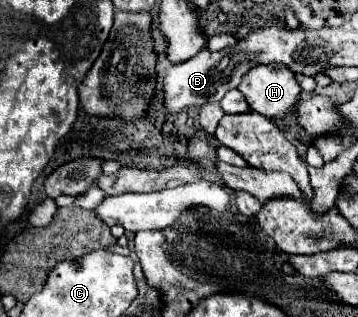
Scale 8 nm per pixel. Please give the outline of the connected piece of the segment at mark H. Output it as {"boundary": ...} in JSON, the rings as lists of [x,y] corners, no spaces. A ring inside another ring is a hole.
{"boundary":[[[278,63],[248,71],[242,77],[238,91],[244,95],[252,111],[266,117],[286,117],[302,93],[294,73]]]}

